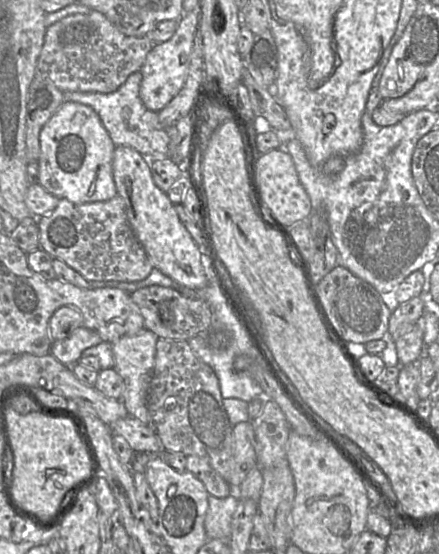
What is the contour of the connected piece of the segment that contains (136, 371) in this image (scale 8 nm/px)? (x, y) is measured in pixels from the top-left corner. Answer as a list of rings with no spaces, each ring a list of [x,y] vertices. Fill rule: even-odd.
[[[145,328],[135,335],[124,336],[113,343],[114,368],[124,382],[122,402],[127,409],[128,415],[146,425],[149,423],[148,389],[154,368],[158,339],[155,333]]]

